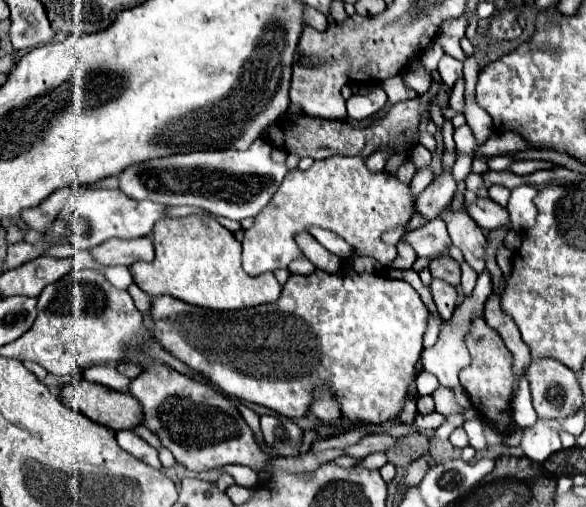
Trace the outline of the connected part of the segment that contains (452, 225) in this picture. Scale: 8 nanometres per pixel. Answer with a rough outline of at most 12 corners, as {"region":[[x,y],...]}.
{"region":[[445,208],[451,242],[465,262],[485,270],[485,236],[465,210]]}

